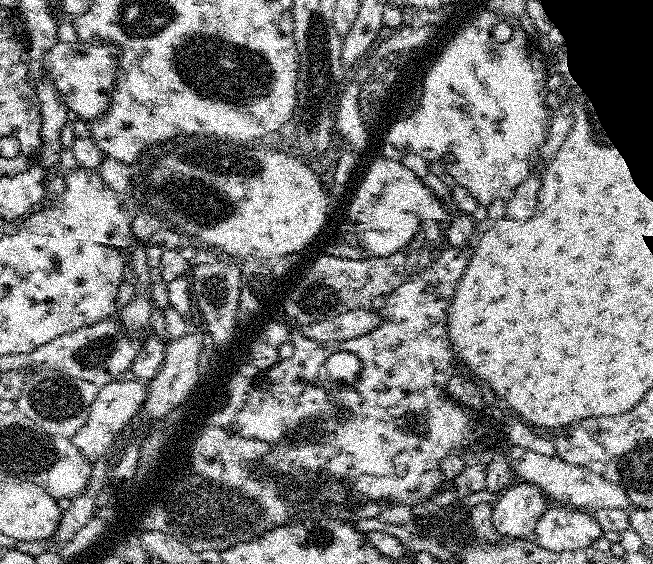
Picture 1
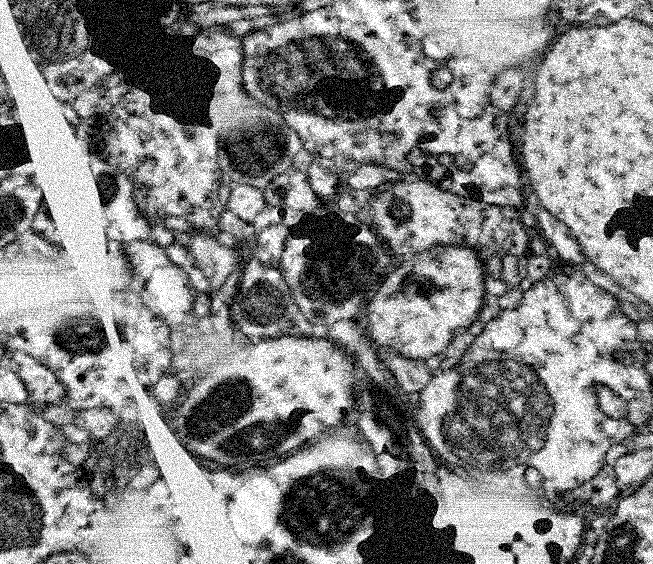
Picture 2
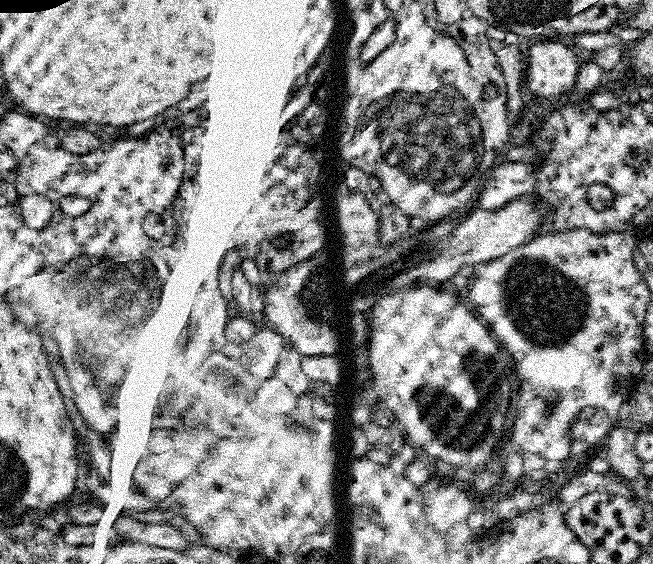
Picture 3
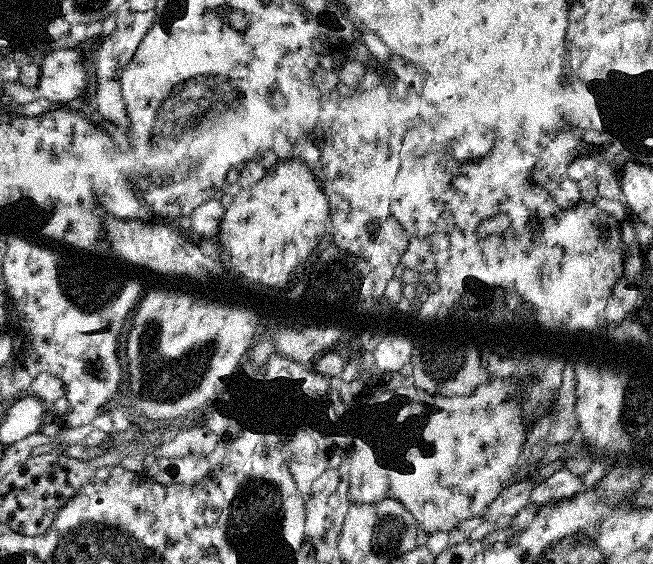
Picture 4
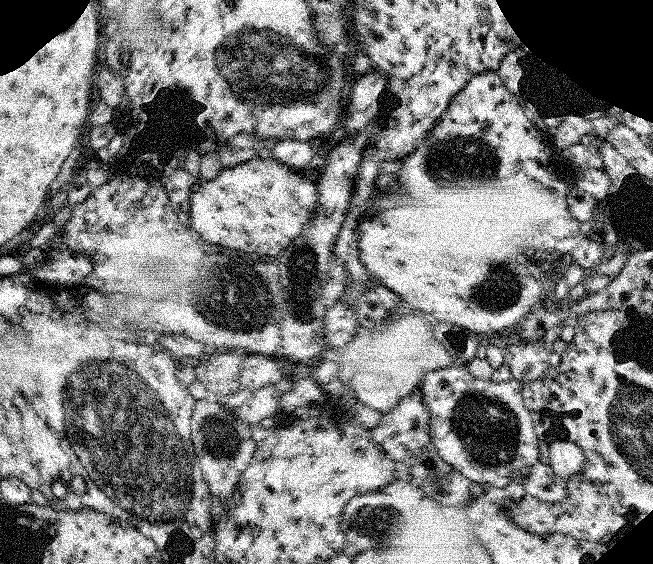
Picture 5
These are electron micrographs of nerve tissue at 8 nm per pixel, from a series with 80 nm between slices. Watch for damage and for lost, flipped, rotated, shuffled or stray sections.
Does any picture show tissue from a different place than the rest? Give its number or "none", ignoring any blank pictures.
none

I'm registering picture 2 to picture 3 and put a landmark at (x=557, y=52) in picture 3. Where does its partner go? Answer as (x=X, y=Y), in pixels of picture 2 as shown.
(x=571, y=549)

